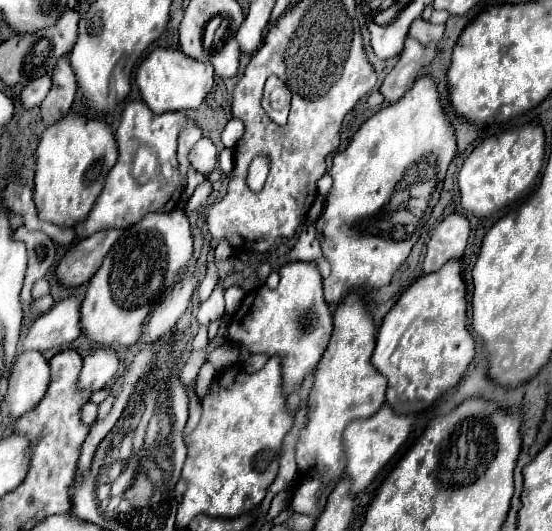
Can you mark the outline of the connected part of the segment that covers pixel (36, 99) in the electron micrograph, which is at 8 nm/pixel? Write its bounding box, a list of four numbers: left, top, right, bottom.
[21,75,51,109]

